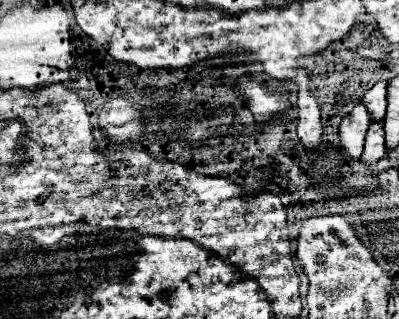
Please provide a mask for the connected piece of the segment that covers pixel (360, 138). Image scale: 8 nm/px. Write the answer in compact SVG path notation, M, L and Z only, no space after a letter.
M361 101L353 107L353 111L347 117L343 117L343 121L339 125L339 135L341 135L343 149L349 153L351 159L361 157L369 123L371 123L371 115Z

